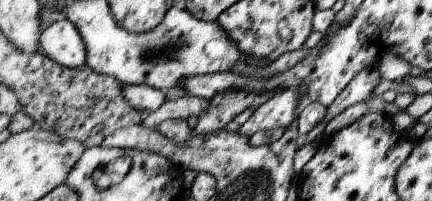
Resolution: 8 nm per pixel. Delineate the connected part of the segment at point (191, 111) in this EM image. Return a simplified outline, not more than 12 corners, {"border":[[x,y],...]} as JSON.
{"border":[[206,97],[165,99],[144,116],[156,129],[162,121],[200,117],[210,107]]}

